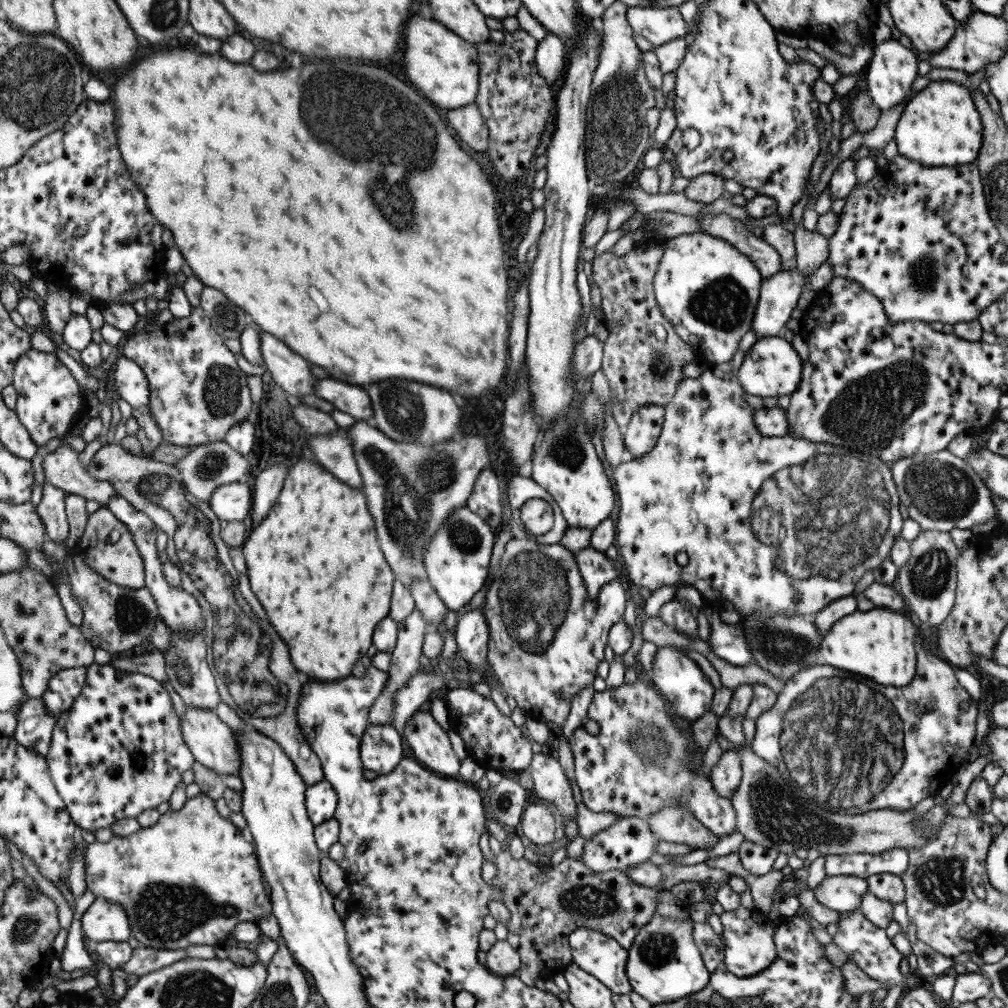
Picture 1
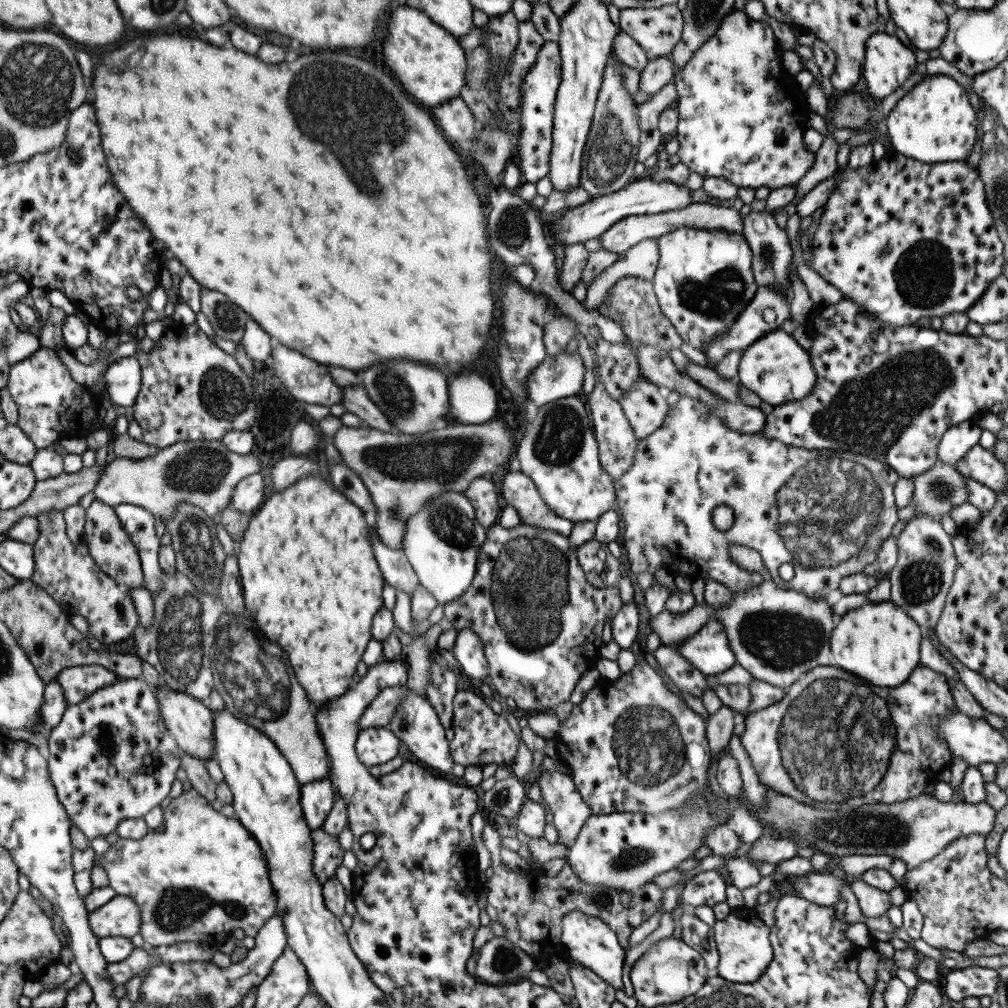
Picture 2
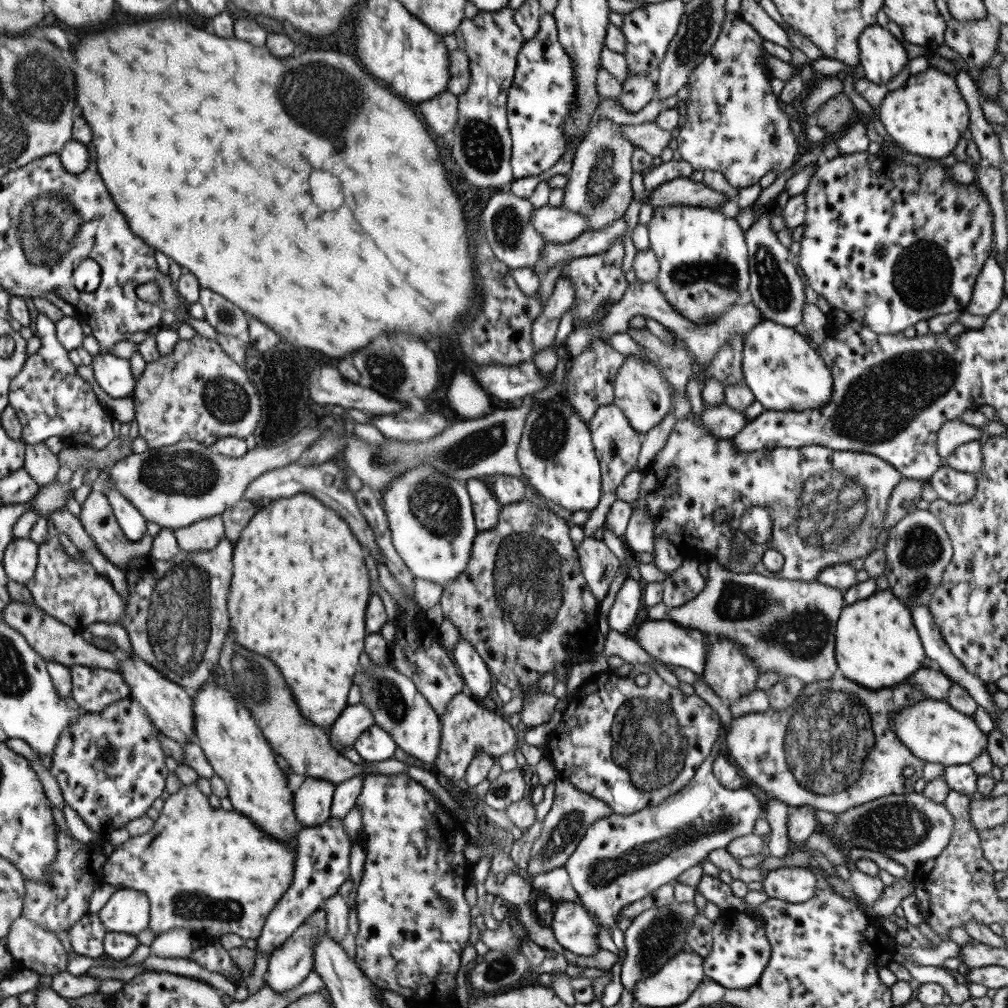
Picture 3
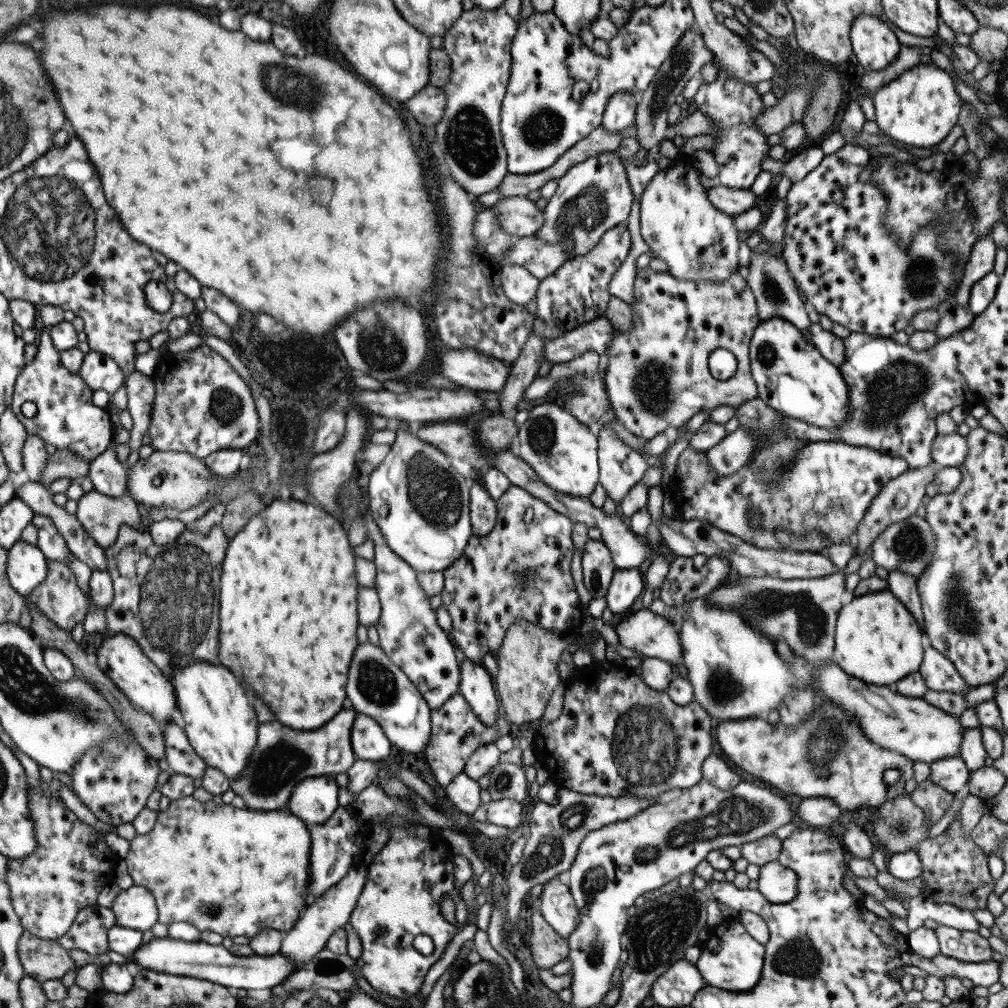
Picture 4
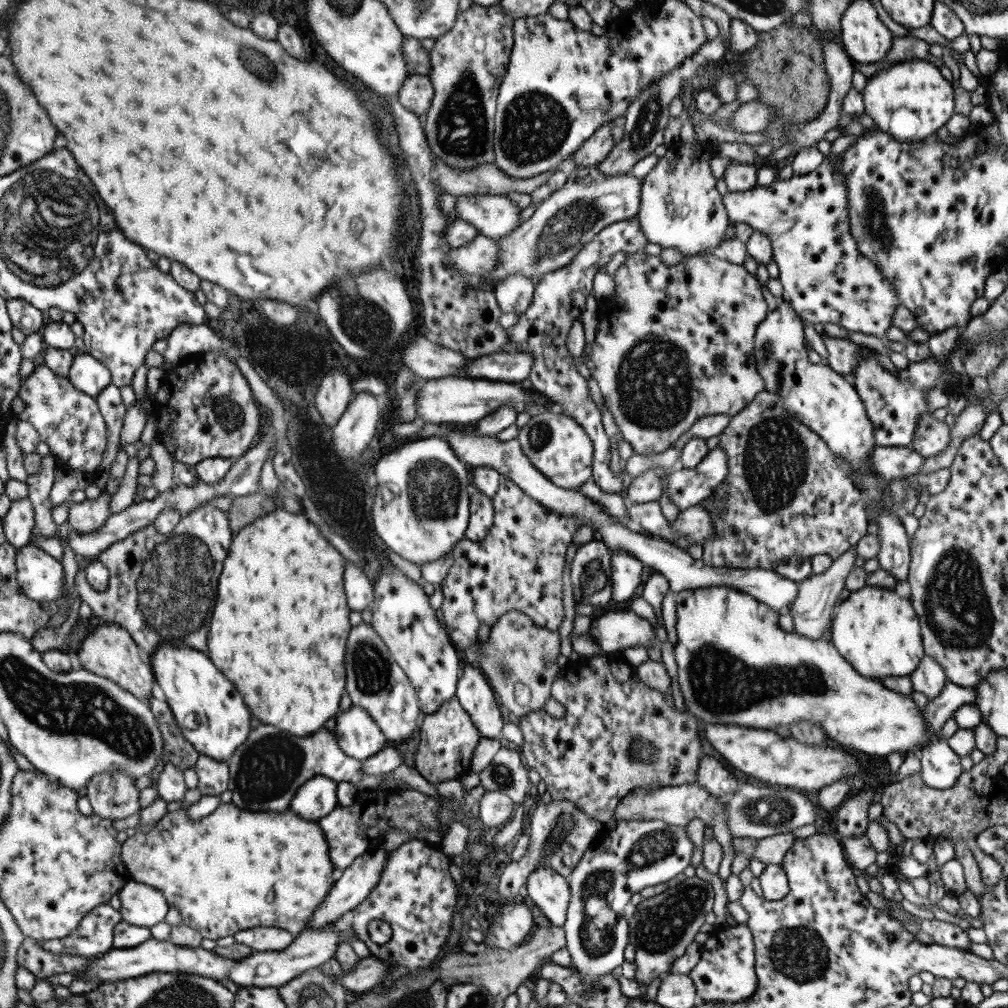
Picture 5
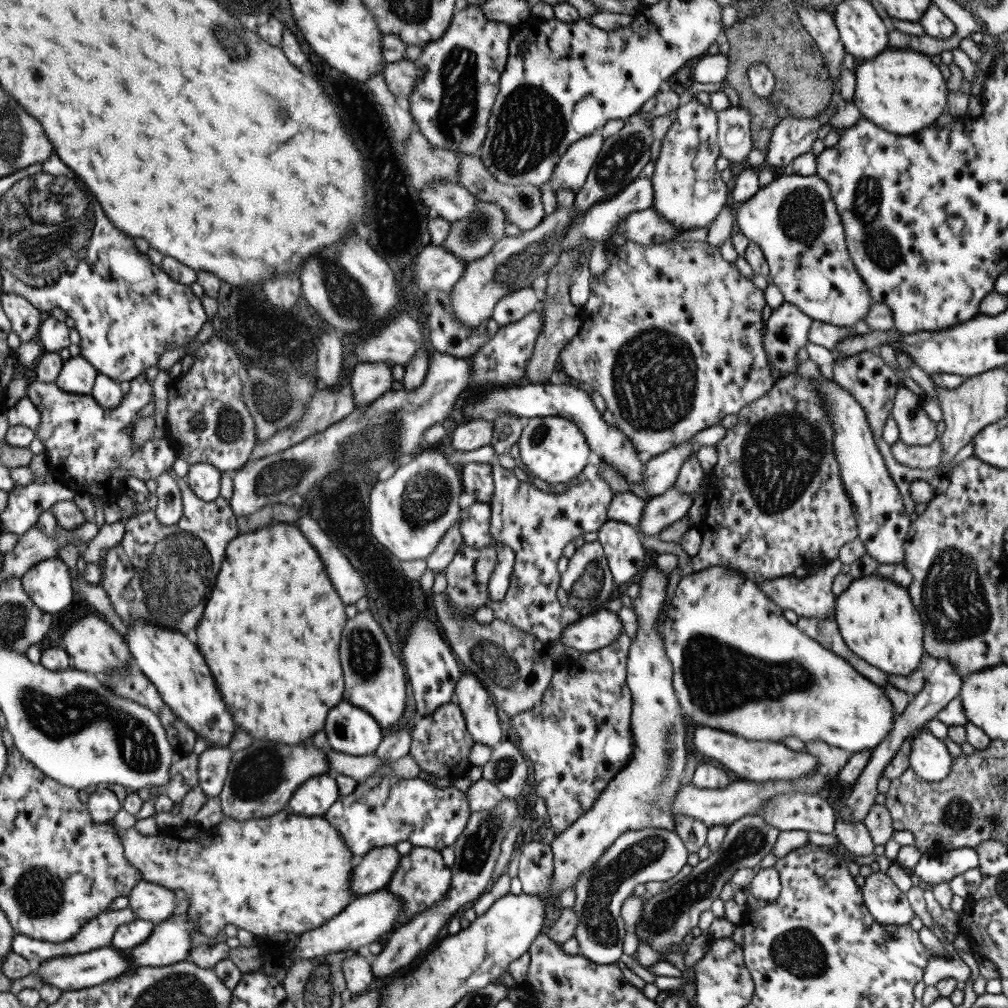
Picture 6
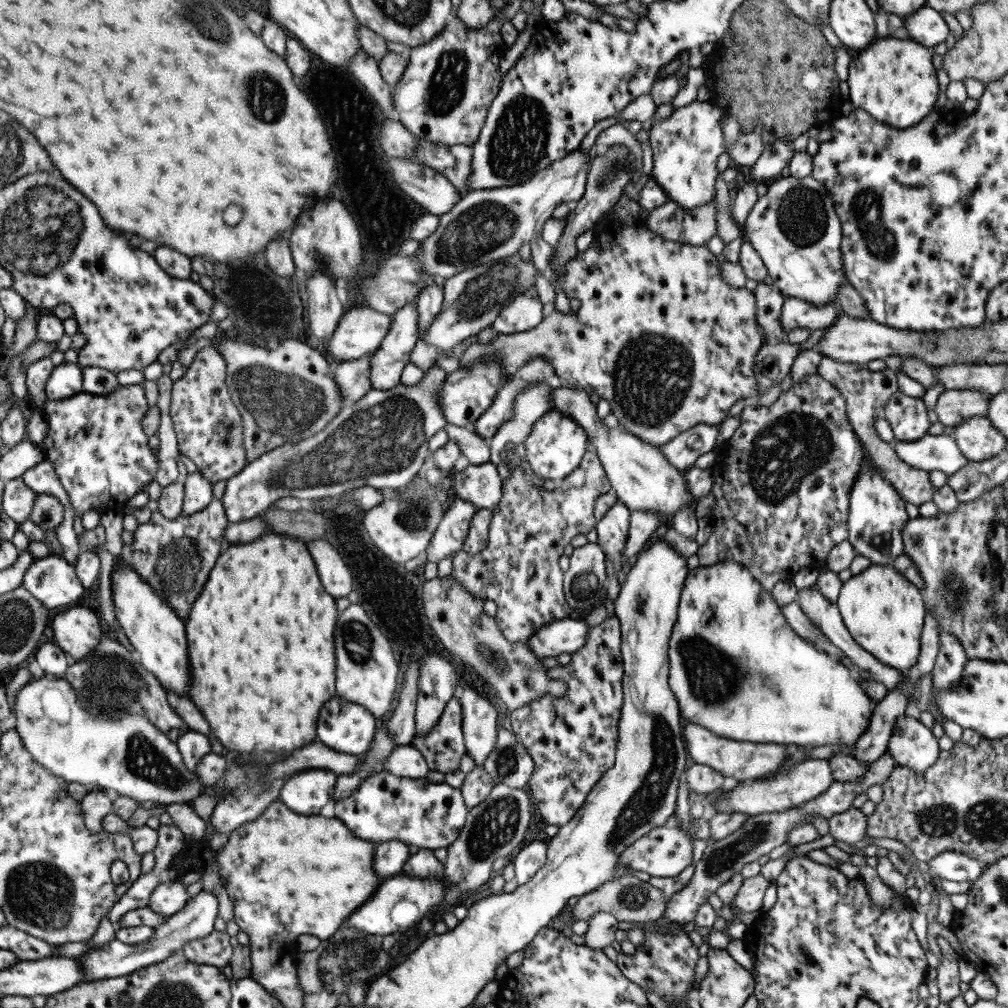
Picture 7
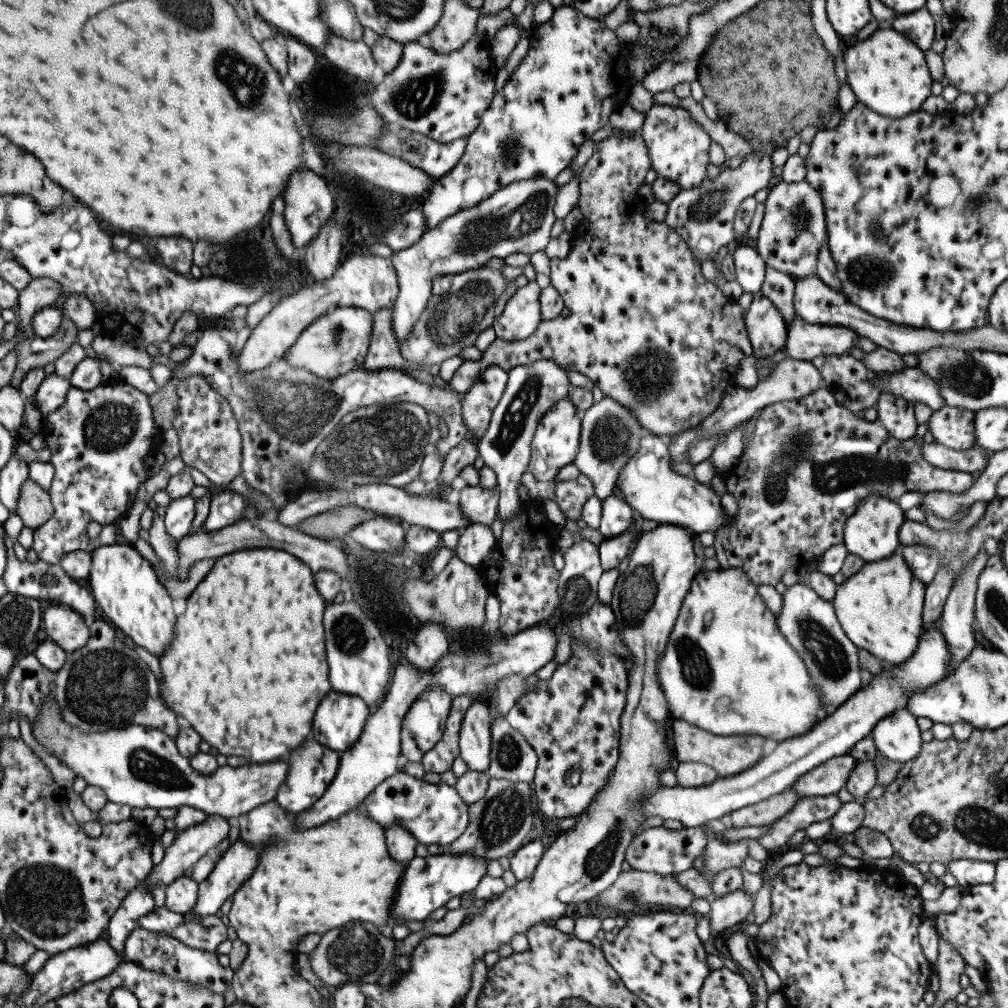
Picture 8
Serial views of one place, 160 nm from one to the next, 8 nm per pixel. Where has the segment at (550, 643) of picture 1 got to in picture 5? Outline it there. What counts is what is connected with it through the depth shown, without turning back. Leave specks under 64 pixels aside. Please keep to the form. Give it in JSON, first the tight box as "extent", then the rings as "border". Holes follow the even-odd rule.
{"extent":[439,475,584,651],"border":[[[499,475],[499,486],[490,499],[493,518],[485,539],[479,542],[459,540],[451,549],[451,567],[447,576],[439,585],[442,594],[442,625],[455,648],[464,651],[475,644],[480,624],[491,627],[500,616],[509,611],[521,612],[528,616],[533,624],[551,632],[557,631],[563,620],[561,576],[565,551],[572,542],[573,533],[582,527],[584,522],[577,515],[562,515],[541,506],[503,475]]]}

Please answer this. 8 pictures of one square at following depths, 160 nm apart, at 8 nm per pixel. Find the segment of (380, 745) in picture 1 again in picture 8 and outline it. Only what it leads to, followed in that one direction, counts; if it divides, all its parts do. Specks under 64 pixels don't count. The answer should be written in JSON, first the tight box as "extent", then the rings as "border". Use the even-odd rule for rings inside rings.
{"extent":[311,690,371,754],"border":[[[330,690],[317,704],[311,738],[341,754],[358,739],[371,711],[358,696]]]}

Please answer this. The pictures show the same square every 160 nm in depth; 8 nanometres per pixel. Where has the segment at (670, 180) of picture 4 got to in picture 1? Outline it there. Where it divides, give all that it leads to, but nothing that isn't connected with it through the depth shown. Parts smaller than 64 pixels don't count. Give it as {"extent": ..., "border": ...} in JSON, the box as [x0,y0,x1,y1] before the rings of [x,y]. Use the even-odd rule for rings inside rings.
{"extent":[652,233,761,367],"border":[[[690,233],[665,238],[661,260],[653,275],[652,289],[659,310],[675,334],[691,347],[697,358],[709,366],[722,367],[731,360],[731,356],[738,354],[738,342],[750,330],[761,279],[755,265],[727,241],[705,233]]]}

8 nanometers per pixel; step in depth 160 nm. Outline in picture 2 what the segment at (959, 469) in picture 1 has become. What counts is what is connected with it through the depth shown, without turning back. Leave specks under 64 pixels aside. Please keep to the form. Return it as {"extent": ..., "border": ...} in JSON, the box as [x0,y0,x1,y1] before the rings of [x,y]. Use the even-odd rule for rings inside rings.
{"extent":[910,458,966,522],"border":[[[938,458],[932,468],[926,470],[923,474],[912,476],[911,482],[914,486],[911,503],[917,506],[917,512],[910,519],[917,515],[927,515],[940,522],[940,518],[943,514],[949,515],[951,506],[957,506],[966,502],[964,477],[954,469],[954,465],[945,464]]]}

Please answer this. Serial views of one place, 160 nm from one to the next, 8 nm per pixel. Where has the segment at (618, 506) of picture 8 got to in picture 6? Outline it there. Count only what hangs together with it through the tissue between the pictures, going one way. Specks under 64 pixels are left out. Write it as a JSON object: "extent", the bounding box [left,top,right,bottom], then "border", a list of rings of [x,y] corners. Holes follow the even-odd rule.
{"extent":[597,520,645,590],"border":[[[607,520],[597,531],[597,543],[601,545],[614,586],[620,590],[633,576],[643,571],[645,550],[641,546],[636,529],[619,521]]]}

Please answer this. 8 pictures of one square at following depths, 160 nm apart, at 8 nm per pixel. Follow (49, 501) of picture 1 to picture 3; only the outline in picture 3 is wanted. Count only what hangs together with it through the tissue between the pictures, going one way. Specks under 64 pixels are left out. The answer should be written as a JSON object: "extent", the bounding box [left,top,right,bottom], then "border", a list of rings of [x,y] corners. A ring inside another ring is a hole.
{"extent":[25,522,125,631],"border":[[[47,522],[47,541],[37,548],[37,563],[33,577],[25,584],[33,603],[55,617],[59,622],[79,631],[92,622],[117,623],[125,608],[125,600],[115,592],[109,581],[95,573],[95,570],[83,555],[77,552],[79,559],[71,559],[65,554],[53,523]]]}

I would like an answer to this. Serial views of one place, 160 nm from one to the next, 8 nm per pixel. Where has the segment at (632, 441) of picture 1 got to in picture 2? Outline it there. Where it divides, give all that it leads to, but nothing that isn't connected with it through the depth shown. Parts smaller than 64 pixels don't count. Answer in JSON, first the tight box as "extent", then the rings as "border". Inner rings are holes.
{"extent":[617,381,668,440],"border":[[[647,381],[635,383],[628,391],[623,391],[617,401],[637,440],[657,430],[668,411],[657,387]]]}

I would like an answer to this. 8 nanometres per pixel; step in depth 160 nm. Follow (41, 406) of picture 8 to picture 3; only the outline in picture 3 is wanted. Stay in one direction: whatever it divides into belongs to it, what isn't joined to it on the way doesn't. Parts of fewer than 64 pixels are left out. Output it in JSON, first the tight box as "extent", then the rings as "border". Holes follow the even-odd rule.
{"extent":[90,352,135,398],"border":[[[100,352],[90,362],[93,380],[111,398],[125,398],[133,394],[135,380],[131,376],[127,358]]]}

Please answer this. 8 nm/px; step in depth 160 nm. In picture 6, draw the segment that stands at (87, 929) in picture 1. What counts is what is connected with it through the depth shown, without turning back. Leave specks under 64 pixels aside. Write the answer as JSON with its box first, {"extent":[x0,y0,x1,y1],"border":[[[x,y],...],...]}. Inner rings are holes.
{"extent":[126,879,176,924],"border":[[[141,879],[126,898],[135,918],[155,924],[172,915],[176,906],[173,895],[172,890]]]}

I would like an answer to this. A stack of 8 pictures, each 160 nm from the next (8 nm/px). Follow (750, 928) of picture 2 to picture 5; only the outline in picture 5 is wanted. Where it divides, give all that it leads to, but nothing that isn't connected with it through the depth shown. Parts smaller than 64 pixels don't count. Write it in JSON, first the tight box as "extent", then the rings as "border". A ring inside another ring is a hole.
{"extent":[688,925,756,1003],"border":[[[728,925],[717,927],[712,935],[715,938],[715,948],[701,949],[699,960],[688,972],[688,977],[694,984],[698,1001],[705,1003],[739,1003],[745,1000],[756,987],[754,973],[754,952],[752,934],[746,925]]]}

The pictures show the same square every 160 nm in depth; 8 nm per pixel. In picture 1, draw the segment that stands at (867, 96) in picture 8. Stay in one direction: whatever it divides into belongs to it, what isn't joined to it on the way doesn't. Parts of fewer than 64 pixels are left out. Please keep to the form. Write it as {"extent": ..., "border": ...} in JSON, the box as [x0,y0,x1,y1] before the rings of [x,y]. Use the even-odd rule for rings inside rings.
{"extent":[892,82,982,167],"border":[[[929,82],[904,104],[892,138],[899,155],[928,167],[950,167],[976,160],[982,143],[981,118],[970,92],[953,82]]]}

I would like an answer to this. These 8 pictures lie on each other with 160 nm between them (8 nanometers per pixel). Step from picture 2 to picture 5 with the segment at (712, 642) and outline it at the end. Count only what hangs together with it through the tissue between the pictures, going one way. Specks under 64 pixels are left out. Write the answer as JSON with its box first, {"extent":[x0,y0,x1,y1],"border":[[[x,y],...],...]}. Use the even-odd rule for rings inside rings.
{"extent":[588,611,656,653],"border":[[[607,611],[602,614],[595,614],[590,620],[588,634],[592,636],[594,643],[603,653],[620,652],[621,649],[632,646],[642,646],[645,649],[651,640],[656,640],[653,633],[653,626],[633,611]]]}

